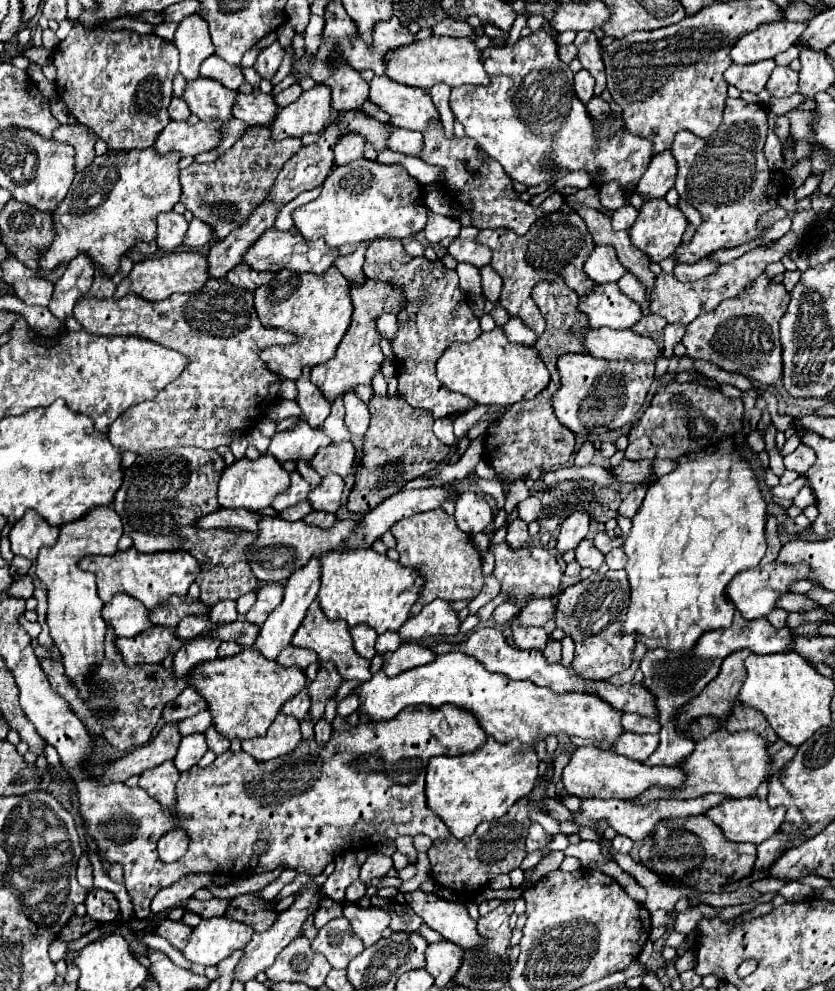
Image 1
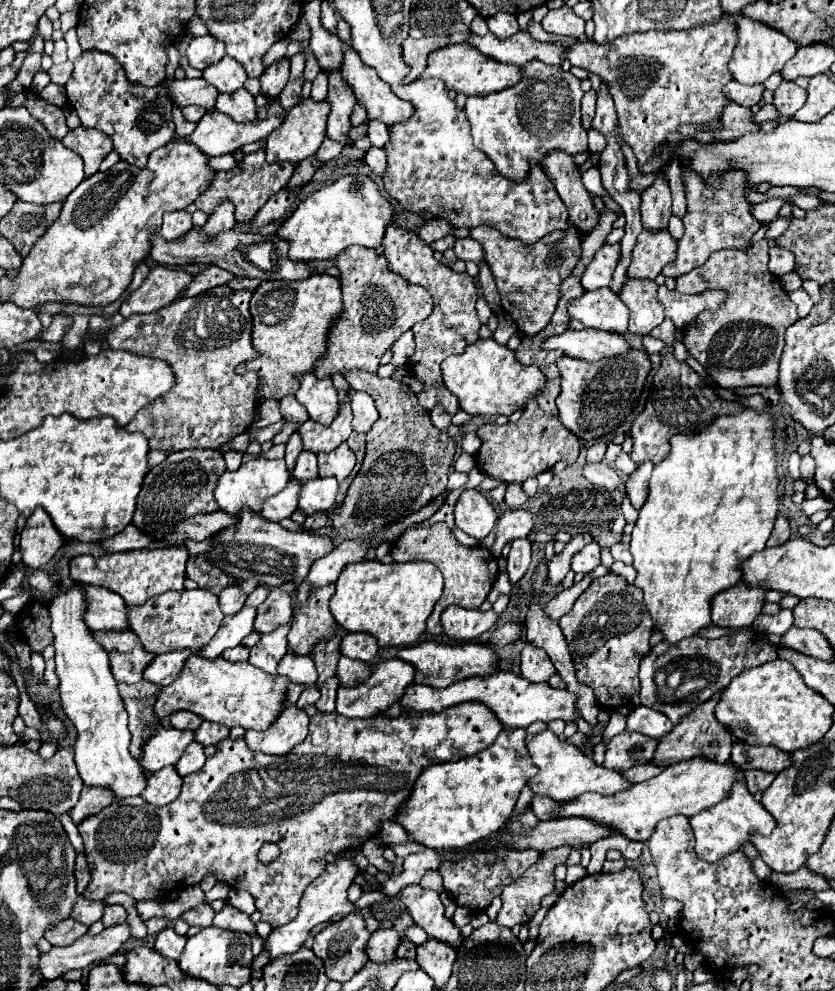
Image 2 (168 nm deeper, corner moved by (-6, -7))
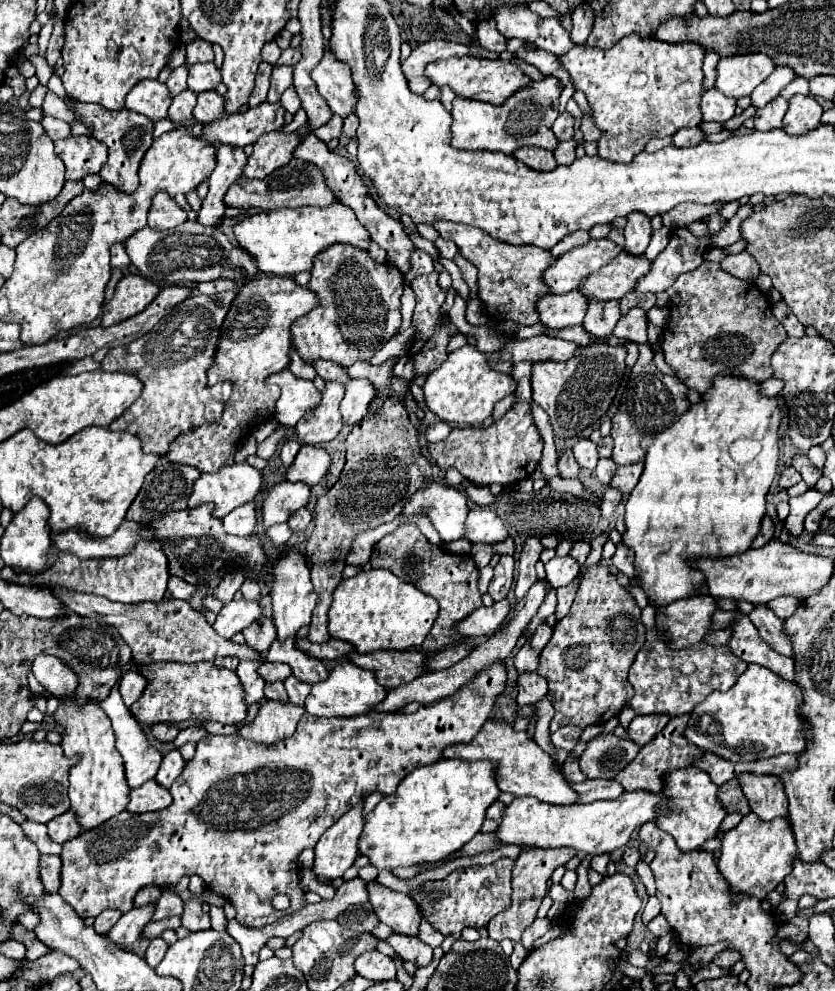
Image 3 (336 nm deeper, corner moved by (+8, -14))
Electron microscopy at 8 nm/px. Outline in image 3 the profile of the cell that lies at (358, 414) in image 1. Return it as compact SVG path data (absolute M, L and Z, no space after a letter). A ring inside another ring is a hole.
M352 378L346 384L346 396L344 396L342 404L340 404L344 424L346 426L358 424L364 418L364 414L368 410L368 404L372 402L374 396L376 396L376 388L374 388L374 384L370 380Z

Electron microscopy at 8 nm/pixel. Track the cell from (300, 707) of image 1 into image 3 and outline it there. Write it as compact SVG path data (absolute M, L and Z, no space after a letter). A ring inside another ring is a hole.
M290 676L284 680L284 686L286 686L286 692L288 692L288 698L292 704L304 704L306 696L310 694L310 684L306 682L300 682L296 676Z

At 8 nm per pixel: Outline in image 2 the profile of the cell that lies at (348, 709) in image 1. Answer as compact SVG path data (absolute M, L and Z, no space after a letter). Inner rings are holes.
M388 659L388 661L380 661L374 669L372 669L372 677L356 687L340 687L338 689L338 699L336 699L336 711L344 717L358 717L358 719L368 719L378 715L380 711L386 711L392 703L396 703L404 689L412 683L414 679L414 671L410 663L404 663L400 659Z

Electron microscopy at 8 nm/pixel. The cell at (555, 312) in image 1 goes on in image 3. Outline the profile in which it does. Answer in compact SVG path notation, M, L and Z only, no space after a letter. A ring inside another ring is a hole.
M518 362L514 364L514 380L518 382L516 388L516 404L502 416L500 420L492 422L488 428L452 428L452 432L436 444L428 444L430 458L438 464L438 468L448 470L456 468L464 478L478 486L490 486L490 484L502 484L512 486L518 484L534 474L538 468L538 460L542 456L544 442L540 440L540 434L534 426L532 412L530 412L530 398L532 398L532 386L530 386L530 370L532 362Z

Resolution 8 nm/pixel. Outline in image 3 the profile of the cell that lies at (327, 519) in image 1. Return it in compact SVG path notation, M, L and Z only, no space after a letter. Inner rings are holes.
M302 508L302 510L296 510L296 512L290 516L290 520L288 520L288 526L290 526L294 532L304 532L304 530L308 528L310 520L312 520L310 512L308 512L306 508Z

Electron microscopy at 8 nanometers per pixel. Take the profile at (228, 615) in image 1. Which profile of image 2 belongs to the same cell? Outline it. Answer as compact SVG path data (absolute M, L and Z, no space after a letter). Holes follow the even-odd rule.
M236 585L226 587L220 593L220 609L224 611L224 615L238 613L244 607L244 601L246 601L246 593L242 593Z

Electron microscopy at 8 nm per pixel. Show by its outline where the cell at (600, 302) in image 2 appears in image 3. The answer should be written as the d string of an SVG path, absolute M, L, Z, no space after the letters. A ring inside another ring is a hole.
M572 290L570 294L546 294L542 300L536 302L536 310L540 316L540 322L548 328L564 328L582 324L586 316L588 300Z

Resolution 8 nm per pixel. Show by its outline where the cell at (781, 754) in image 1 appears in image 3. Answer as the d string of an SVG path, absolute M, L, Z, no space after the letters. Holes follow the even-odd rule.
M730 780L726 784L722 784L718 788L718 800L722 802L722 808L726 812L738 812L742 816L746 816L746 812L750 812L748 808L748 802L742 794L742 788L740 788L740 782L738 780Z

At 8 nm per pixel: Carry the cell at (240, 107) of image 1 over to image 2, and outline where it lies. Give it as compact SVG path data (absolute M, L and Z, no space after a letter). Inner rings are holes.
M240 89L236 93L220 93L216 101L216 111L232 117L234 121L252 121L256 119L256 103L254 95L250 95L246 89Z

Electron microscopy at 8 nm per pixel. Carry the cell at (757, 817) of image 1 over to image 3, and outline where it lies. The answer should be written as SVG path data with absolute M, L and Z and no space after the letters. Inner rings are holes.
M688 766L682 770L672 770L670 774L664 774L664 788L662 788L664 802L656 806L656 826L668 832L676 840L680 850L684 852L696 850L706 840L718 834L718 826L726 816L724 808L716 798L716 792L718 792L718 786L712 784L710 776L696 766Z

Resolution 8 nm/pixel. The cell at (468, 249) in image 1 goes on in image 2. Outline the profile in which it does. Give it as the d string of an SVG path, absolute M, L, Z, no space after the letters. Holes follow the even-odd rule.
M466 237L466 239L458 239L454 245L454 253L458 259L462 261L472 261L476 265L480 265L484 261L484 249L480 247L480 243L476 243L474 239Z

